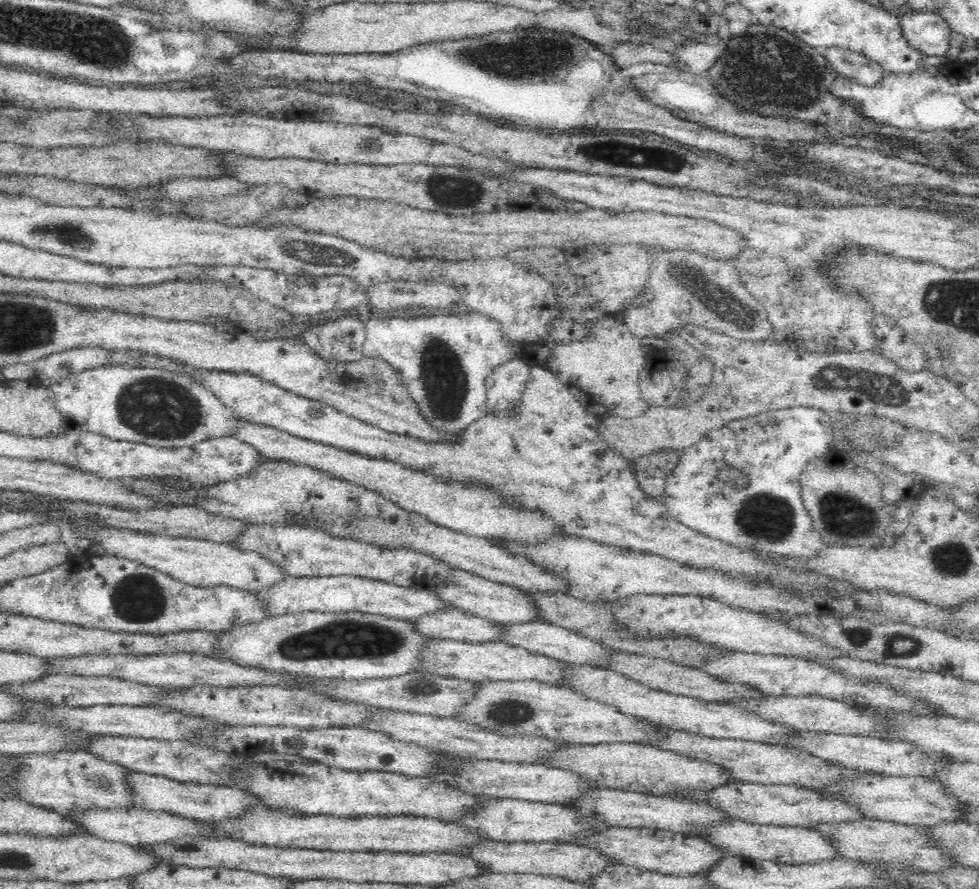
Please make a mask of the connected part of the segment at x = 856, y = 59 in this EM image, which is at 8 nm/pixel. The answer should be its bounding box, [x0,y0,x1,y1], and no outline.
[822,47,885,86]

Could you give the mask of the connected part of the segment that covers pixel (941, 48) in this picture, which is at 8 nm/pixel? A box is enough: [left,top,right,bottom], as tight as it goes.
[900,10,952,56]

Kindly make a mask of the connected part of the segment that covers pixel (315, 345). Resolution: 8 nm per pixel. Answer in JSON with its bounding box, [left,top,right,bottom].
[300,316,366,362]

